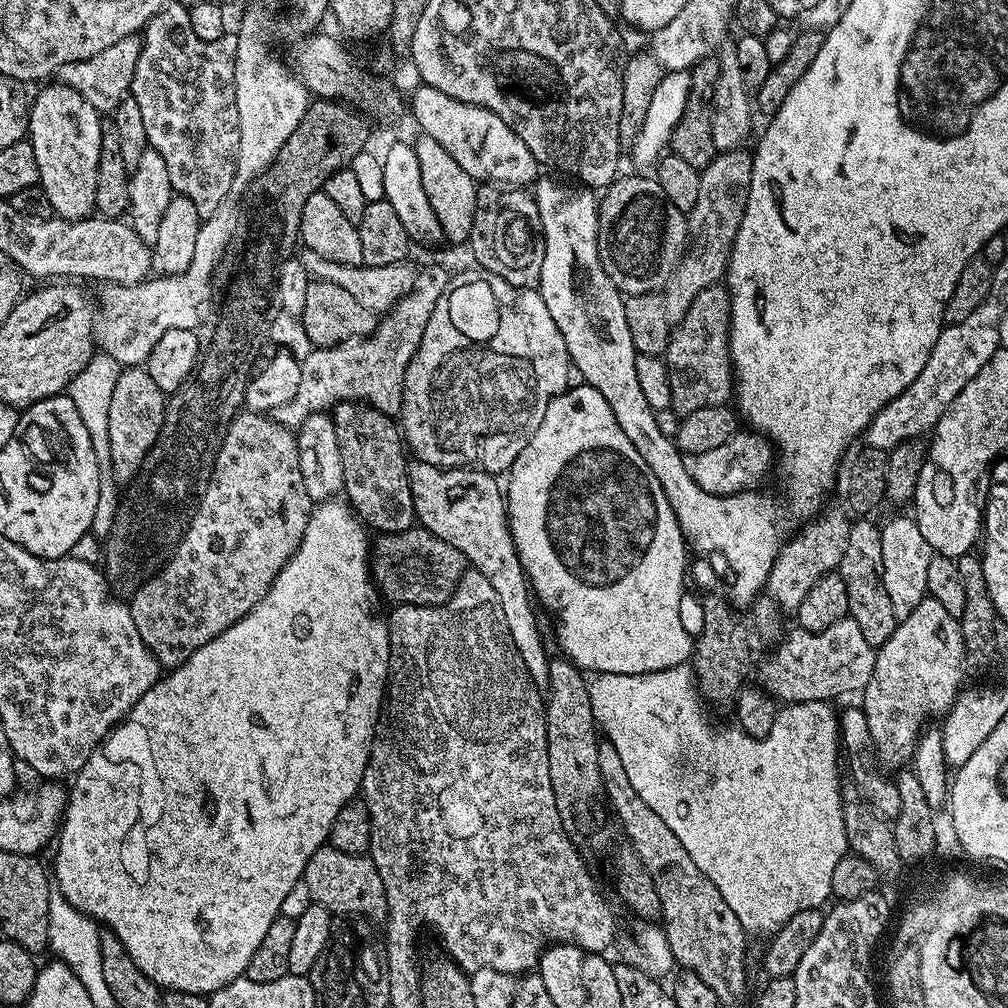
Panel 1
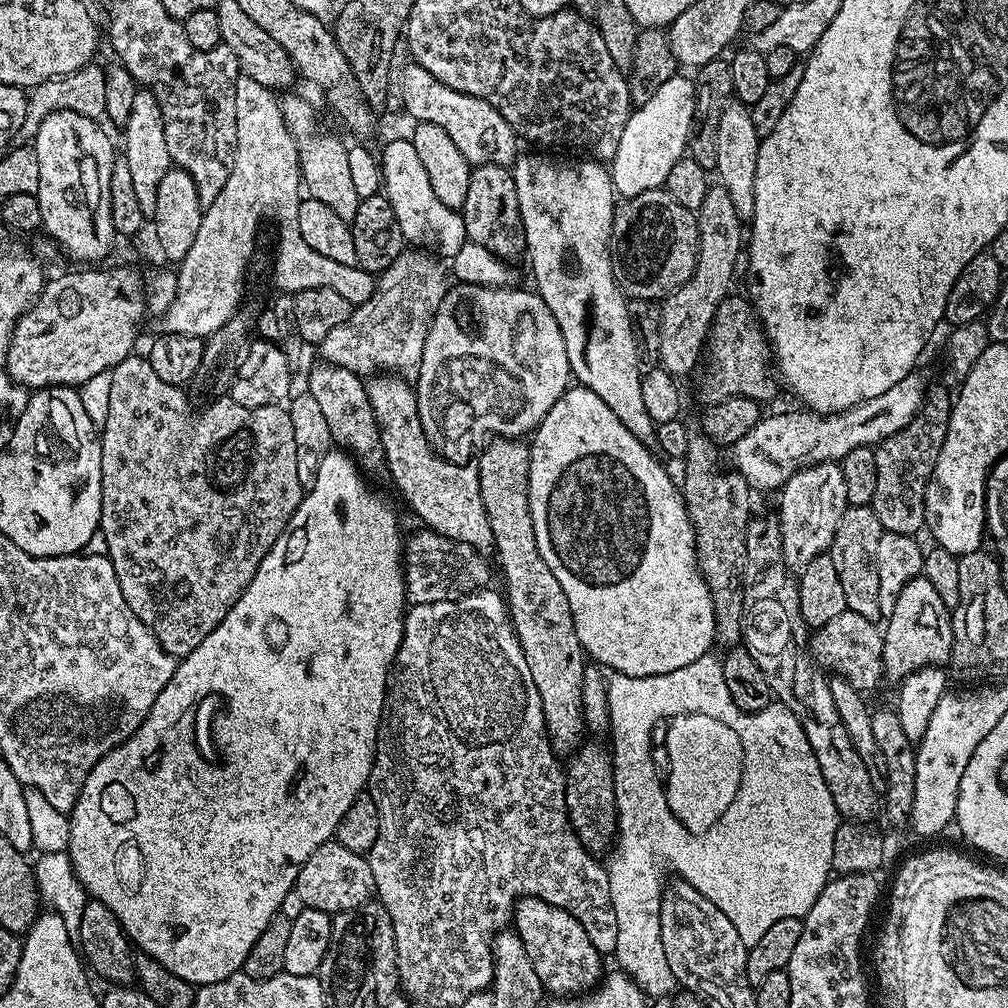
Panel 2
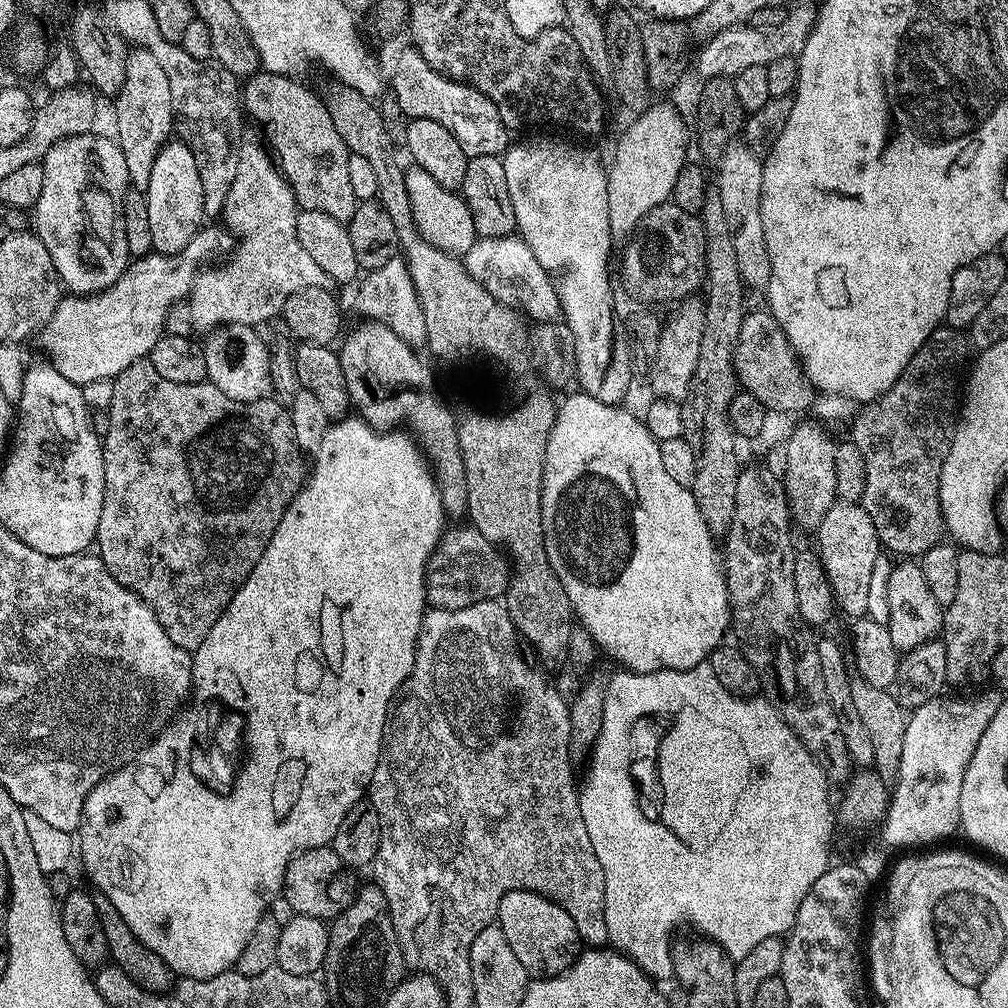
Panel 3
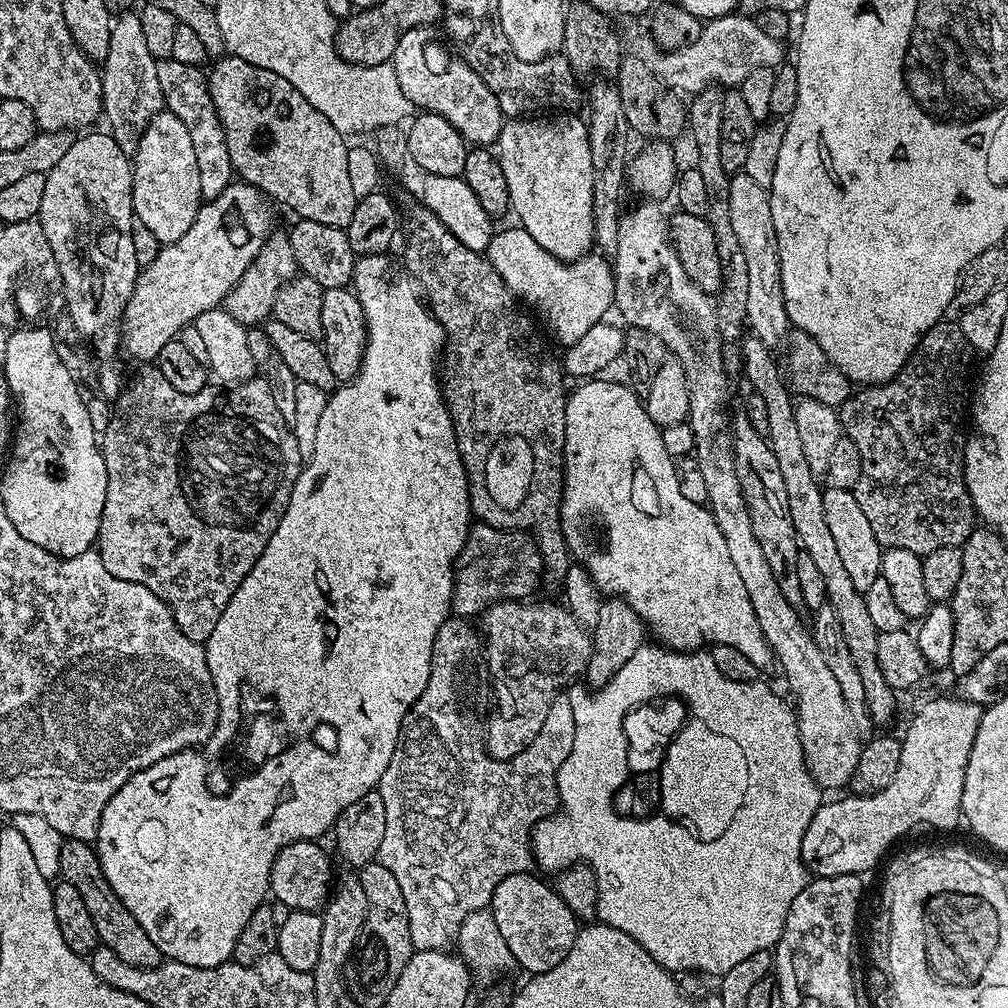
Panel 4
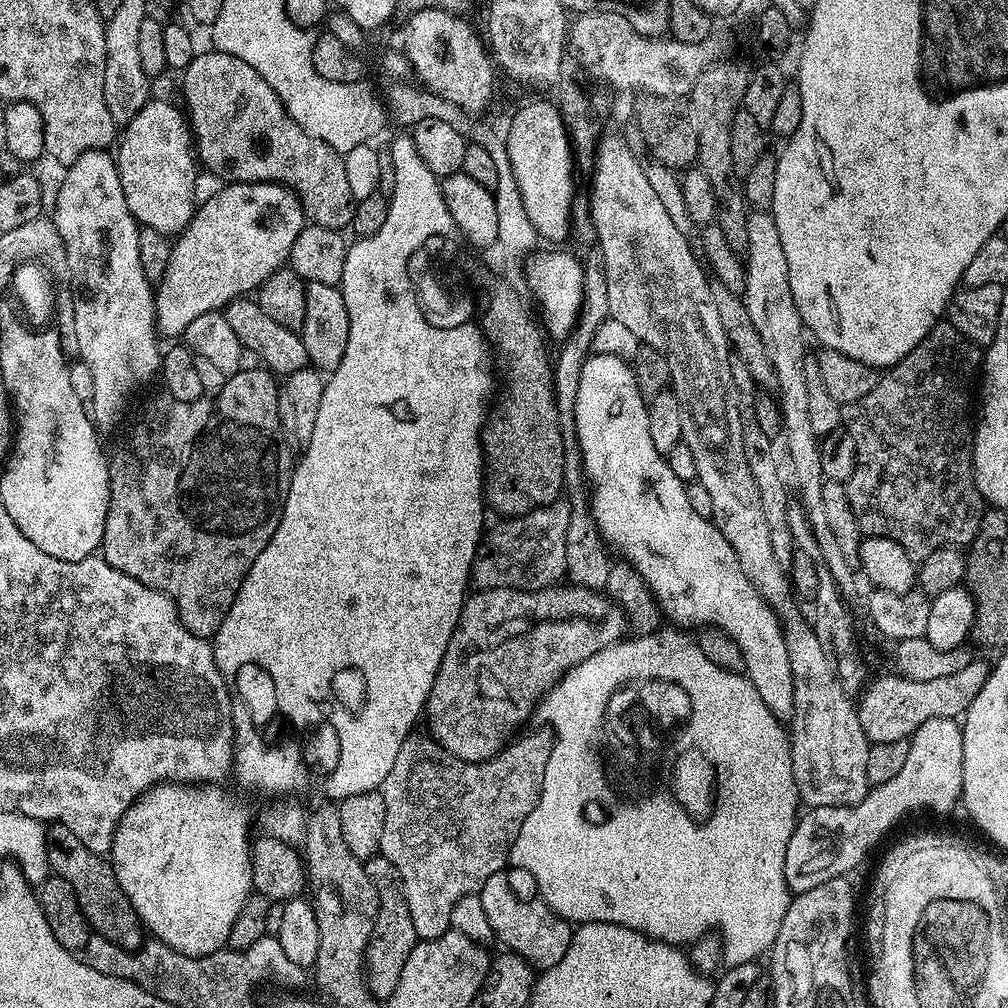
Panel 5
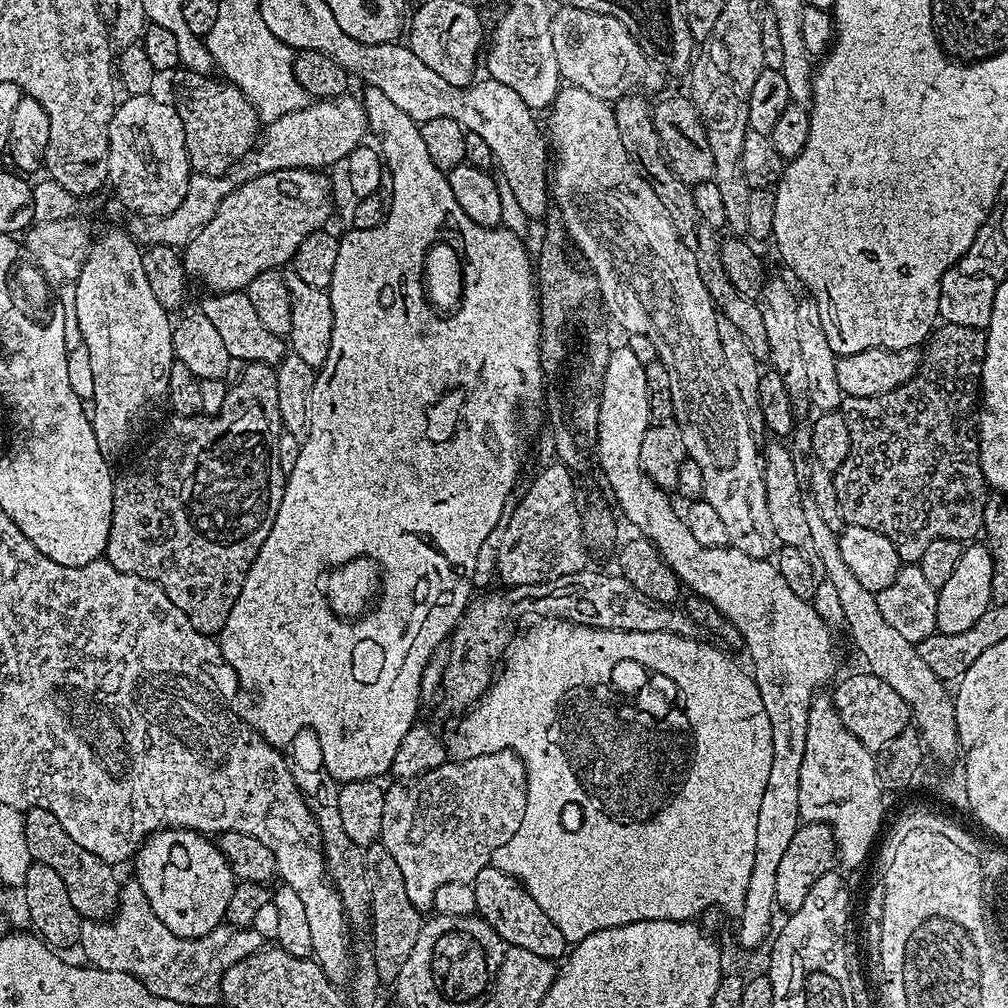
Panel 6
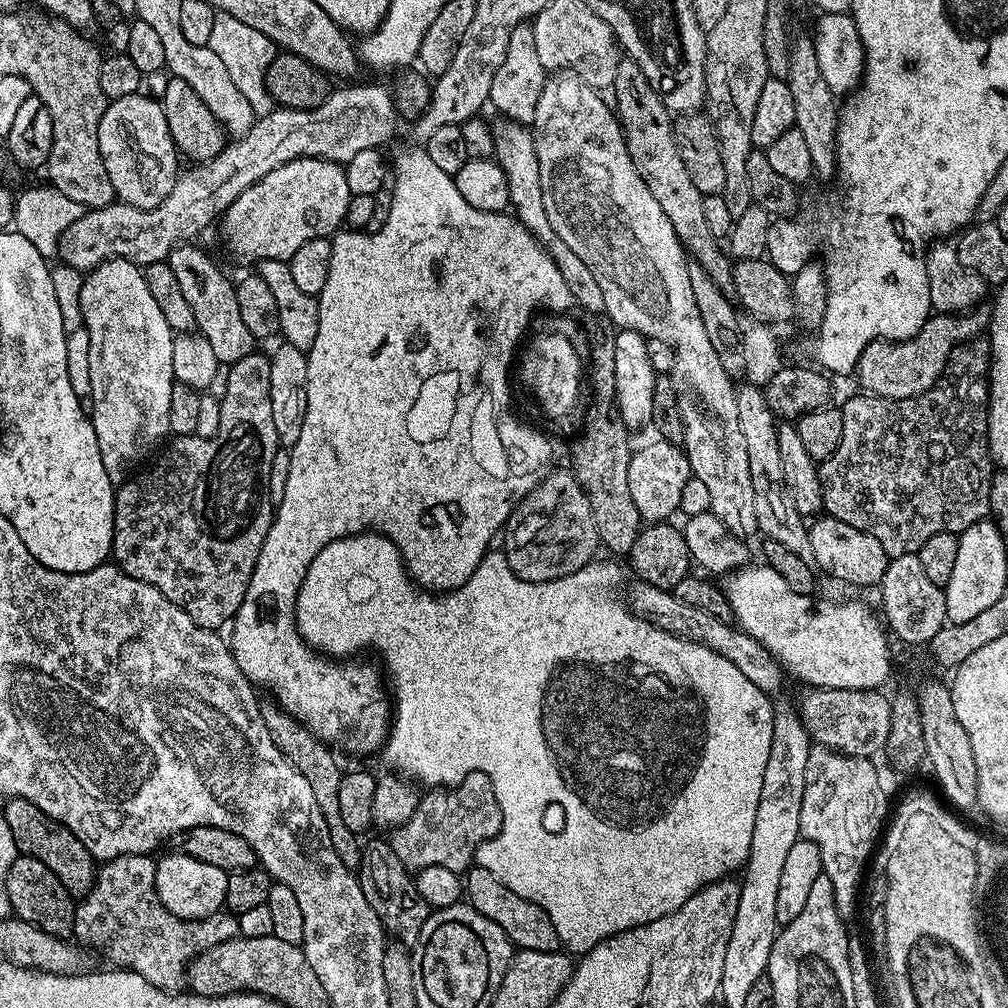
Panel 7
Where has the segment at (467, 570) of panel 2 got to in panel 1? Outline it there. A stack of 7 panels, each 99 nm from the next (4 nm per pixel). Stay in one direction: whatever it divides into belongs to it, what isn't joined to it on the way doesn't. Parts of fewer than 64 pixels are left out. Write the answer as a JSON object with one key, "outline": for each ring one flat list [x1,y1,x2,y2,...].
{"outline":[[413,526,401,532,385,532,377,535,370,548,370,567,380,595,387,603,389,600,389,605,445,604,456,592,460,579,464,577,466,561,459,550,442,542,442,538,430,534,425,528]]}

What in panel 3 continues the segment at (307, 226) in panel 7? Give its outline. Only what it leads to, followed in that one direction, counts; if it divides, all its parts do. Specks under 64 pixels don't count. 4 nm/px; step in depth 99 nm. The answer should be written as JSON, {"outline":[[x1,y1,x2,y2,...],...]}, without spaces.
{"outline":[[201,227,177,256,163,256,161,252,153,250,146,256,133,259,124,273,102,292,65,295,65,300,63,297,56,307,51,309,49,316,52,317,45,322,44,329,40,332,40,344,48,355,45,356,47,363,51,364,54,370,58,370,62,378,83,386,96,381,97,378,114,378,122,370,126,370,126,366,145,359,165,331,164,319,167,318,172,303,175,300,183,301,187,297,192,290,196,273,211,261,208,259,220,246,221,229,208,227]]}

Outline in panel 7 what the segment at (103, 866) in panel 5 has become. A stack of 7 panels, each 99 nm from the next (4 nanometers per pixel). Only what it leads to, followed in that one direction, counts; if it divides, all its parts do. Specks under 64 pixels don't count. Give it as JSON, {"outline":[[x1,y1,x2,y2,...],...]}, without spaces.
{"outline":[[13,796,3,801,2,811,5,814,6,823,10,826,10,833,14,836,17,850,20,854,30,858,38,858,46,866,50,866,54,878,66,886,66,890,74,898,82,898,92,889,93,882,96,881,98,871,97,861,93,860,86,846,66,830,54,818,50,818,34,802,26,802,22,798]]}

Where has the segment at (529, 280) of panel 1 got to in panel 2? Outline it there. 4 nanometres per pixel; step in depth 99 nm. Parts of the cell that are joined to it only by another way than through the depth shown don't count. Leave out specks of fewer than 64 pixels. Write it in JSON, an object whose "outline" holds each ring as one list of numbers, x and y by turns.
{"outline":[[478,164,473,167,462,215,469,241,484,246,486,250,507,262,515,261,515,256,525,255,528,243,518,206,518,190,514,186,511,171,505,165]]}

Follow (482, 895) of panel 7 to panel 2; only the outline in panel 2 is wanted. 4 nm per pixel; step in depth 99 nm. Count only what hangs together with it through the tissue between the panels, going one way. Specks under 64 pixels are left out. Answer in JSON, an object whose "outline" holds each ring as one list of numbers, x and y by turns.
{"outline":[[521,896,514,909,514,931,524,943,542,988,549,993,552,991,553,997,572,998,577,994,587,994,601,983,601,953,590,942,578,918,566,910,537,896]]}

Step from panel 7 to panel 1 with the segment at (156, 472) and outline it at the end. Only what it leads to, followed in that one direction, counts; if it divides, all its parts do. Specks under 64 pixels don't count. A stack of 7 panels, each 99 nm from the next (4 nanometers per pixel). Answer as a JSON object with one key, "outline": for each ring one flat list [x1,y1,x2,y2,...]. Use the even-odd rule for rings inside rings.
{"outline":[[128,366,121,371,118,382,114,385,114,394,110,397,110,471,117,481,131,481,140,471,162,430,166,394,158,386,154,386,154,378,150,378,147,367],[241,410,229,422,225,436,221,440,216,461,213,463,212,475,214,478,206,484,198,500,200,505,197,508,195,505,194,511,187,521,183,536,176,541,171,549,170,555,172,557,168,561,165,559,159,565,158,570,147,577,131,593,131,596,133,596,128,604,128,609,134,618,134,626,138,626,138,634,142,634,142,642,146,642,150,654,154,654,154,658,159,662,161,669,177,668,179,664,186,662,186,658,190,658,190,654,194,654,194,650,206,646,206,642,218,638,218,634,230,630,230,626,237,624,267,594,274,578,282,570,282,566,286,566,288,559,298,550,298,546,302,542,302,534,306,532,308,520,312,516,314,502,310,498,310,494,306,494,306,482,302,482,302,466,300,465,300,451,296,445,296,437,297,433,291,427,279,424,278,421,272,419,271,415,255,410]]}

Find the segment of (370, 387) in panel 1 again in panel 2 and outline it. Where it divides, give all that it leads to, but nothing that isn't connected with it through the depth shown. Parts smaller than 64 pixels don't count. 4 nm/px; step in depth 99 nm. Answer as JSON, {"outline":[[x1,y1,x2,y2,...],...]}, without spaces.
{"outline":[[405,248,384,272,379,273,374,294,366,302,357,305,346,322,342,322,326,334,326,338,318,346,320,358,325,363,336,364,359,376,395,372,410,382,415,381,420,368,422,350,425,349,426,338,433,324,433,316,444,301,449,287,450,276,443,261,422,249]]}

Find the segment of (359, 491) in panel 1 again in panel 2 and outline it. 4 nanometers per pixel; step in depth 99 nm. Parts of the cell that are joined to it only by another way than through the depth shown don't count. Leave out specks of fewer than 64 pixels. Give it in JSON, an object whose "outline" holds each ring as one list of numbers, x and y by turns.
{"outline":[[318,363,308,376,306,391,318,401,318,407,330,426,333,445,347,450,352,459,365,473,376,472,385,467,384,451,380,441,380,431,370,406,370,398,364,390,365,381,359,375,336,364]]}

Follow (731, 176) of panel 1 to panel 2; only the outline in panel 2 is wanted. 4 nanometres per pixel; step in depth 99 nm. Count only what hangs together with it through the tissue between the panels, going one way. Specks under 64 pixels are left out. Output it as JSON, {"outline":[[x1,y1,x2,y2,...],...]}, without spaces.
{"outline":[[719,186,709,187,706,194,706,202,702,202,699,212,696,213,698,230,700,231,700,249,698,250,698,262,694,274,683,284,677,292,672,293,660,304,660,358,664,371,671,376,683,378,696,363,701,363,702,353,708,343,708,332,712,329,712,319,716,317,716,311,724,297,729,295,732,284,732,275,736,272,736,259,742,256,742,241,746,232,742,227,742,221,738,210,734,210,734,202,730,202,730,194]]}

